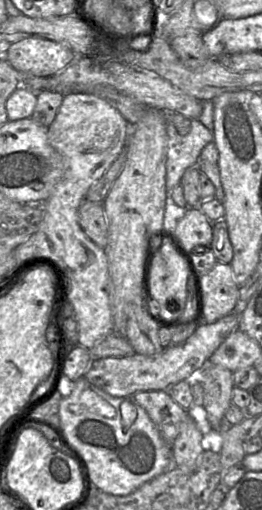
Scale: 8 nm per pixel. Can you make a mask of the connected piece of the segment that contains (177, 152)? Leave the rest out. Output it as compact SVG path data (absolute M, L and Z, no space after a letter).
M191 120L190 131L181 136L175 126L166 121L167 158L166 158L166 190L167 196L173 188L180 184L185 170L197 166L203 148L213 141L213 132L199 120Z

